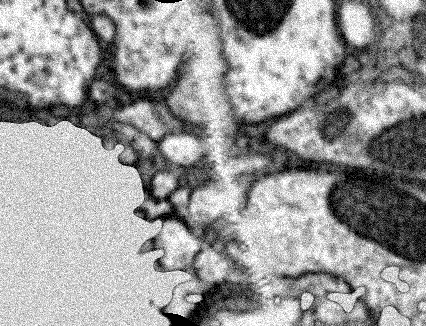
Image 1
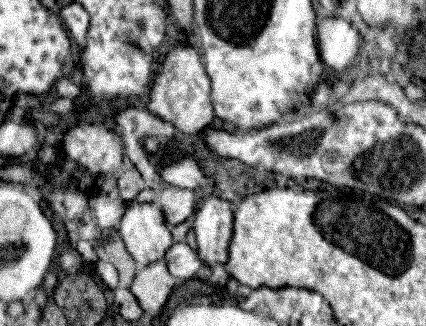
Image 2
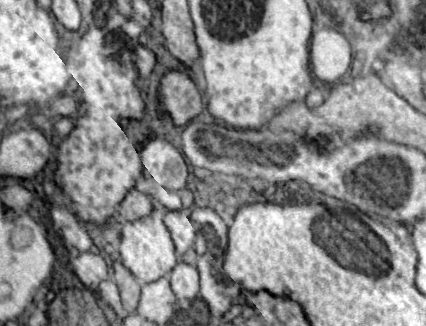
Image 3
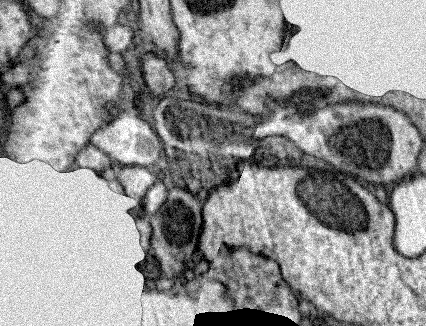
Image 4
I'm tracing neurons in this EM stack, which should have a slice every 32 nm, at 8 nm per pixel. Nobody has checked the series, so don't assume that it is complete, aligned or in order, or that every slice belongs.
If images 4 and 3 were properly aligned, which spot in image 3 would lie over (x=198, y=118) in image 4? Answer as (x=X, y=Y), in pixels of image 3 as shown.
(x=224, y=140)

